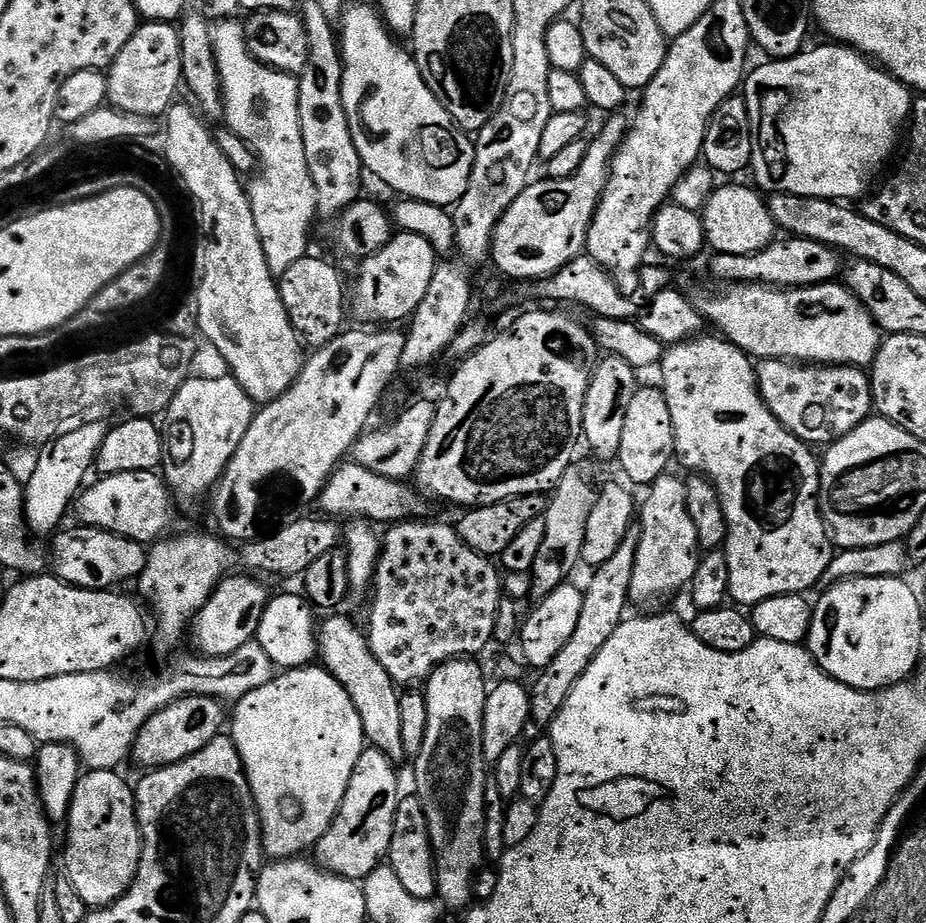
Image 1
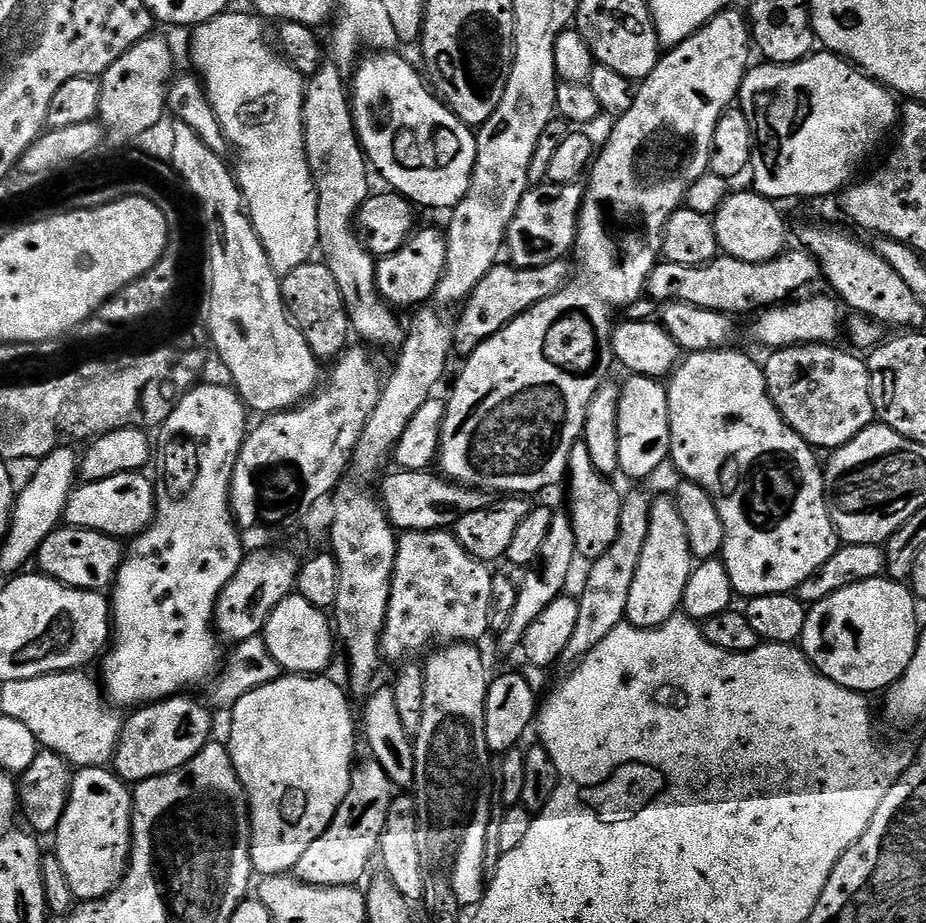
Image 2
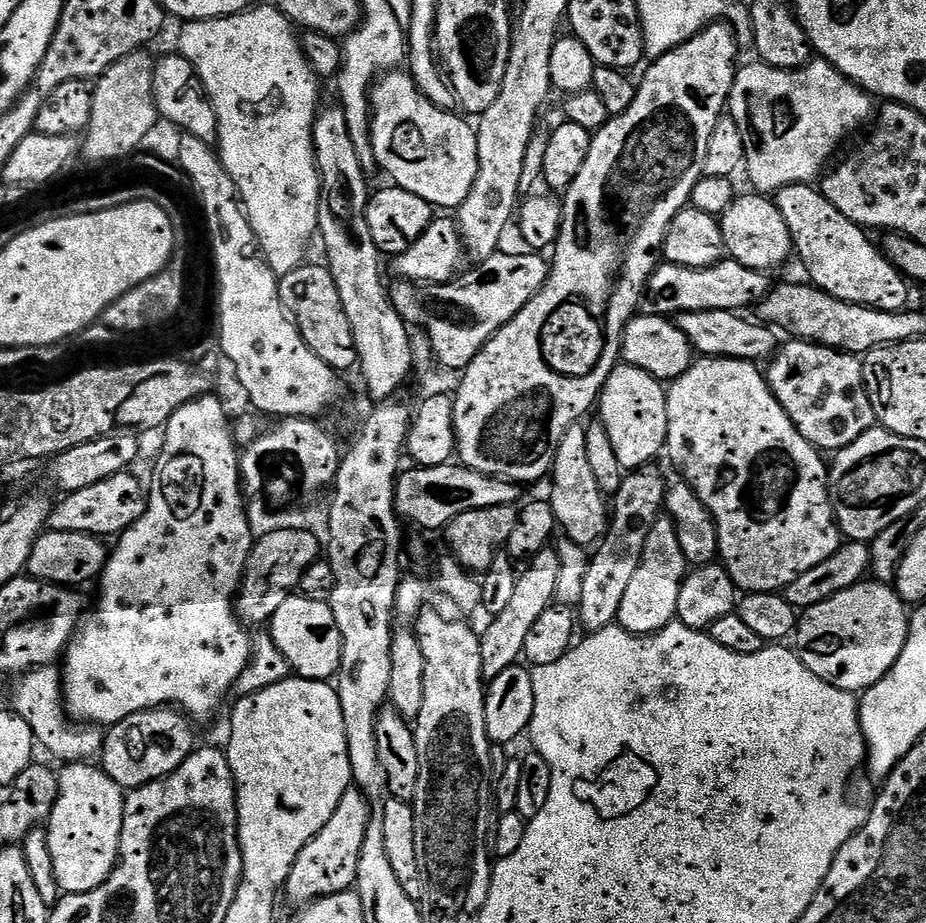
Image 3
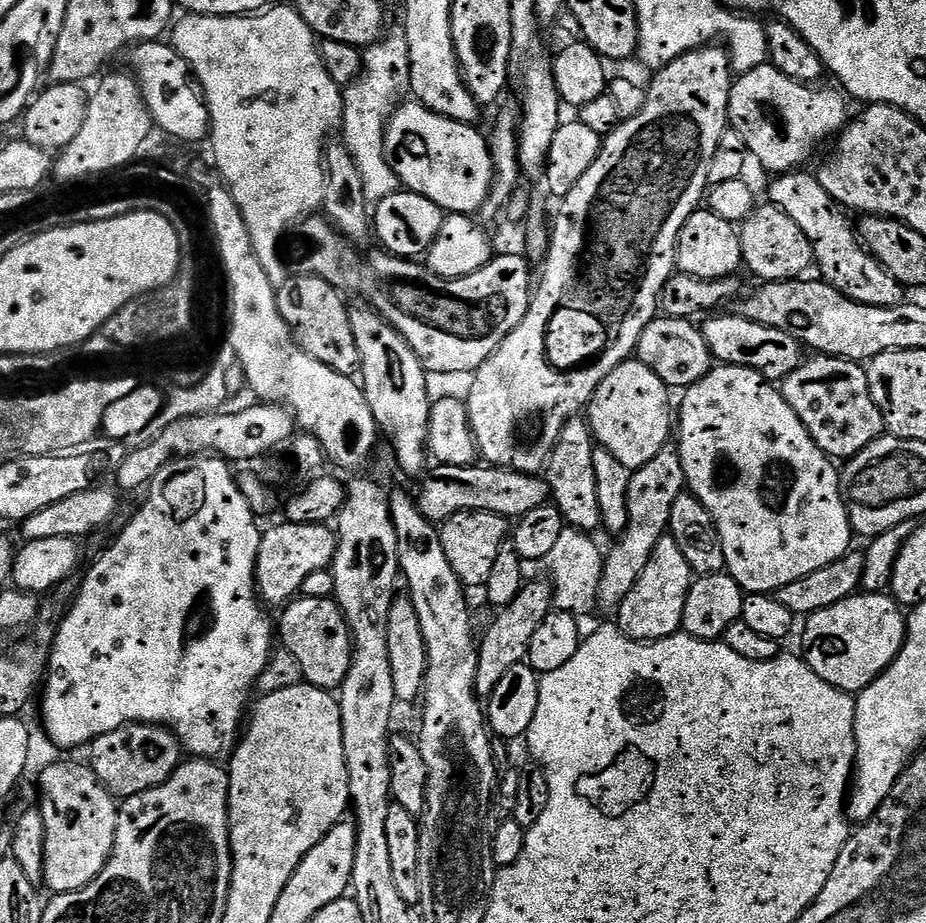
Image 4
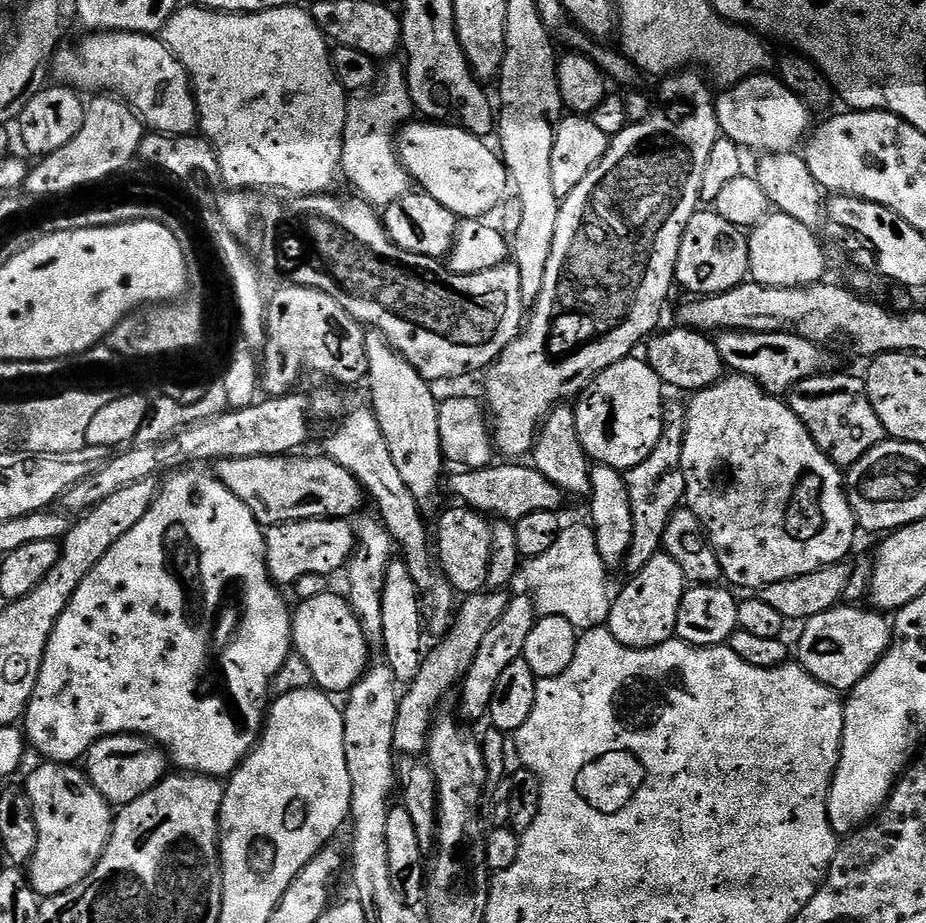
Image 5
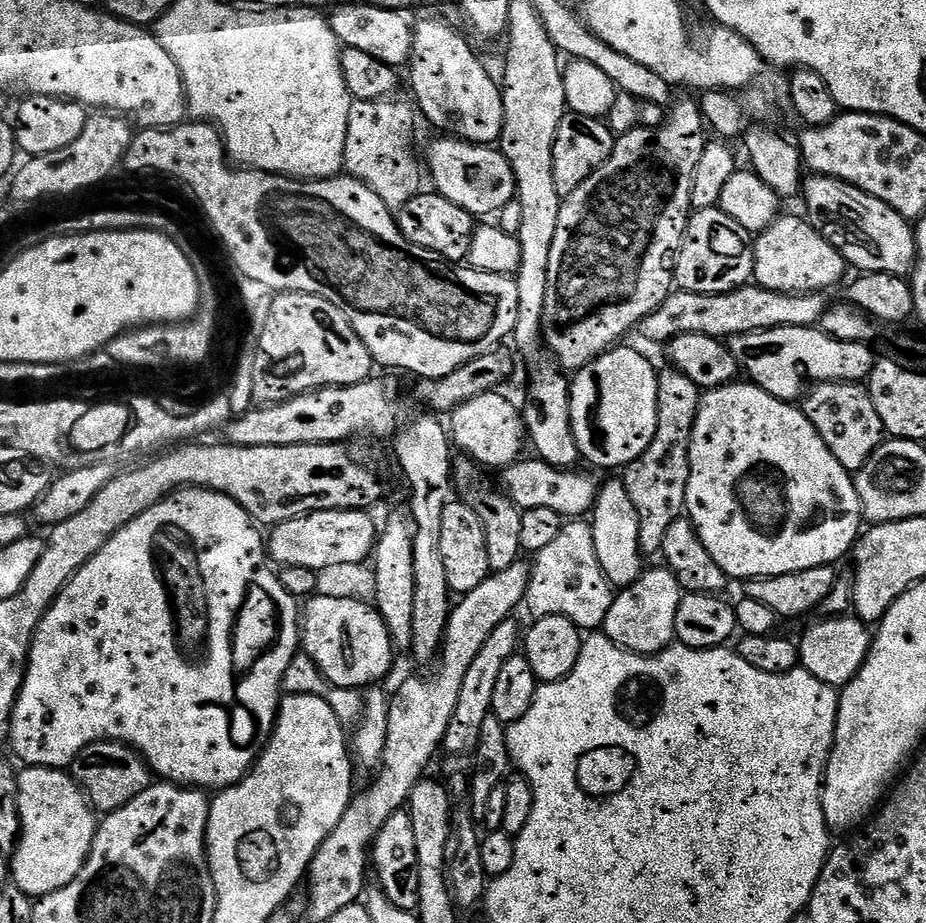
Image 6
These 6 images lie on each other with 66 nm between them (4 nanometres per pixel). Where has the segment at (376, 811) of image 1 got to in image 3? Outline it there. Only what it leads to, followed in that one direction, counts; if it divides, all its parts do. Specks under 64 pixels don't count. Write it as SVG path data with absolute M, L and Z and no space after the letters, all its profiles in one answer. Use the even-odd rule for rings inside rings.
M353 786L346 790L346 794L342 794L342 802L338 802L338 810L334 810L330 822L326 822L326 826L318 830L302 854L298 854L283 886L283 895L288 895L299 906L307 906L313 900L321 900L323 896L347 892L355 885L358 854L362 854L362 841L366 838L366 826L370 819L368 807L369 801L359 788Z

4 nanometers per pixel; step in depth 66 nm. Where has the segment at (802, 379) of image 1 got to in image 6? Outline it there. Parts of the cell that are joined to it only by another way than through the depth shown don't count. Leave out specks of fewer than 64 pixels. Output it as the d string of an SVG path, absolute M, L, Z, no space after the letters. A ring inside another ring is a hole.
M835 380L829 384L813 383L802 397L802 411L814 430L818 430L822 442L826 442L830 454L834 454L834 458L838 458L838 462L842 462L842 466L850 473L855 474L862 466L866 466L874 450L878 450L878 446L886 439L882 418L878 418L878 410L874 410L874 402L863 383L851 380Z

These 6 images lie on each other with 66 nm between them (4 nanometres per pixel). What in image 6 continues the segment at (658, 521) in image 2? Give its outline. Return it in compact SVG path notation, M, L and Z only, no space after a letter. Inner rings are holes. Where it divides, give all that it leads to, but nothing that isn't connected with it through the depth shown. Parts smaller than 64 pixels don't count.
M667 566L659 567L649 567L630 587L621 588L613 595L610 614L606 614L602 625L603 635L609 636L619 648L624 648L628 652L637 652L640 656L654 656L676 640L674 618L678 618L682 589L678 578L674 578L674 574Z

